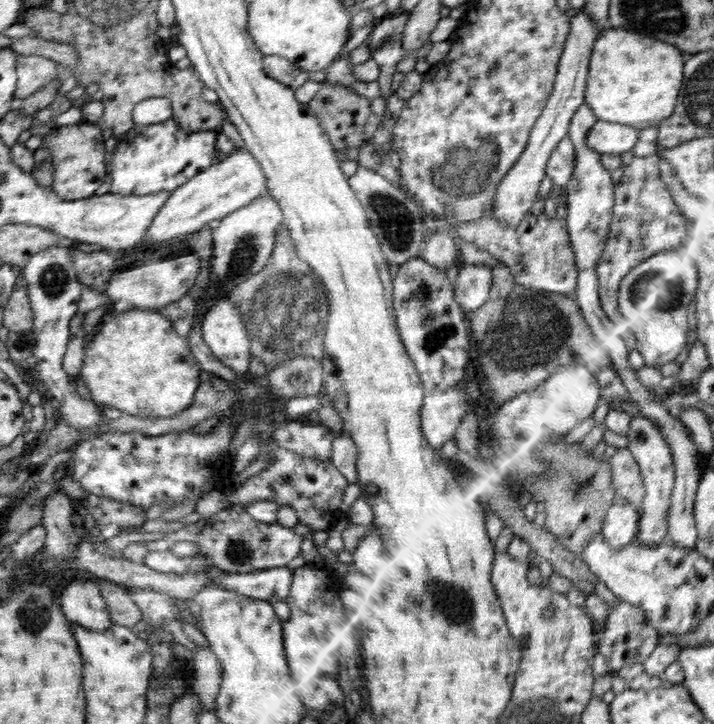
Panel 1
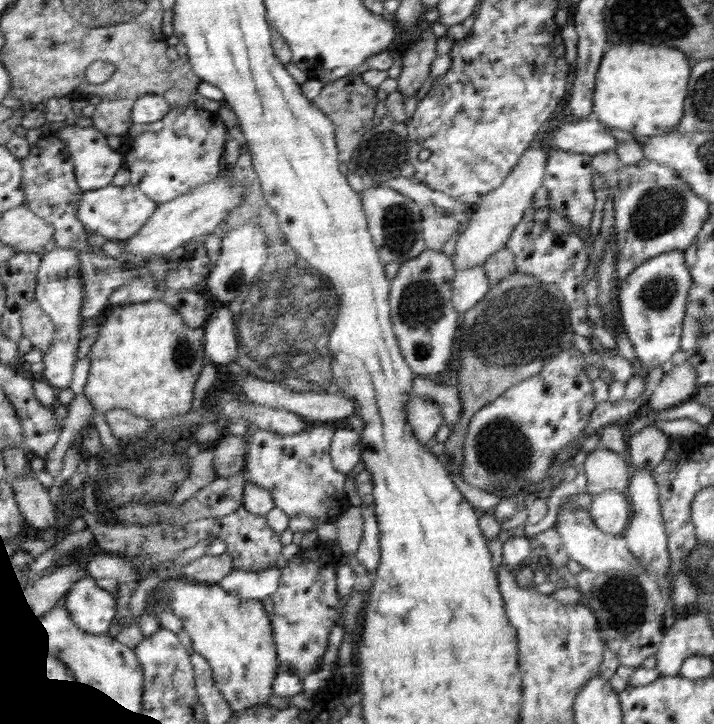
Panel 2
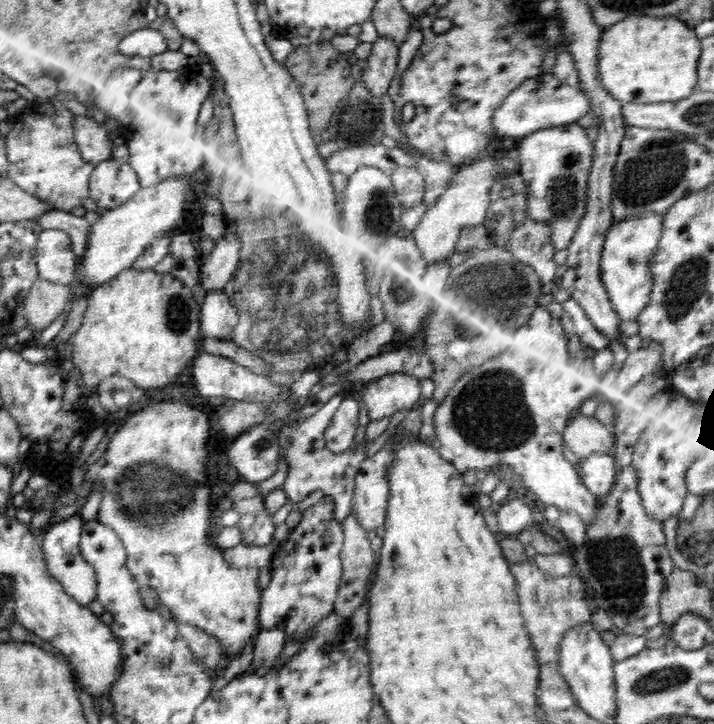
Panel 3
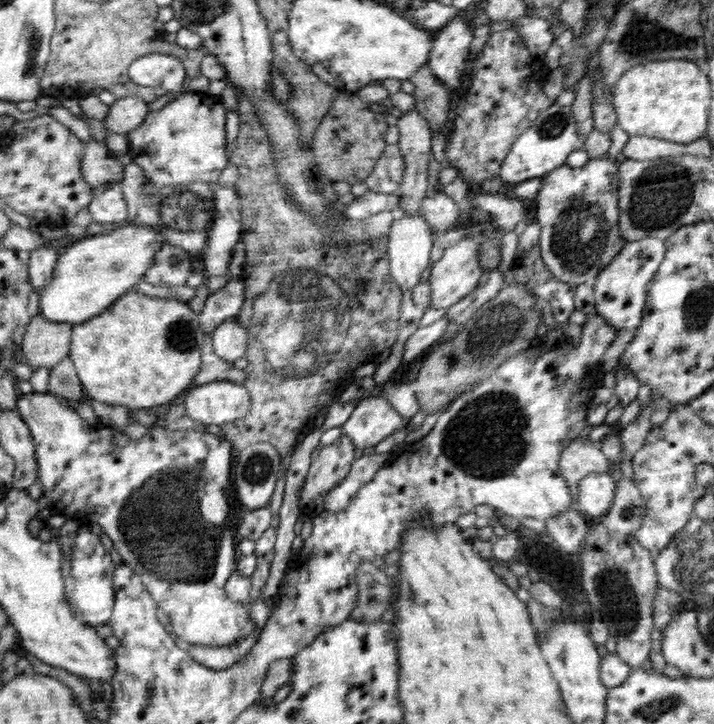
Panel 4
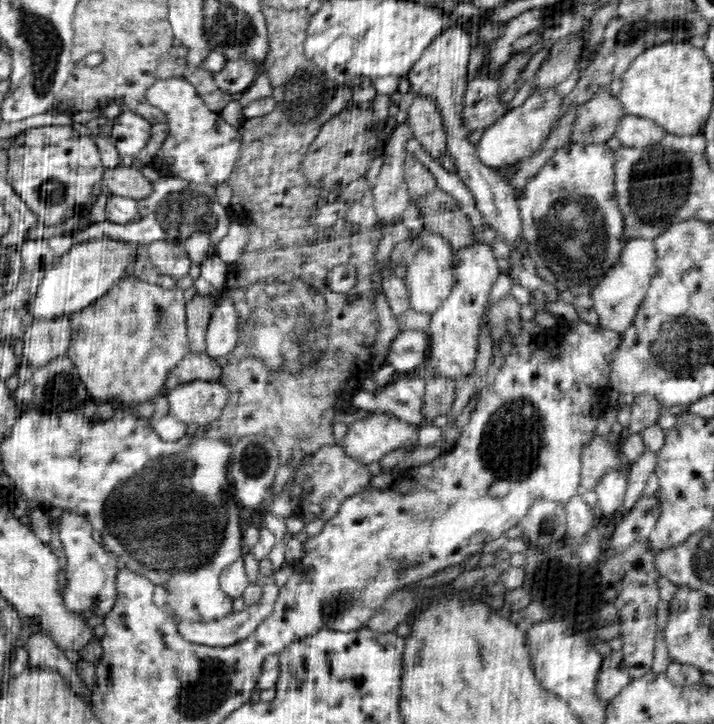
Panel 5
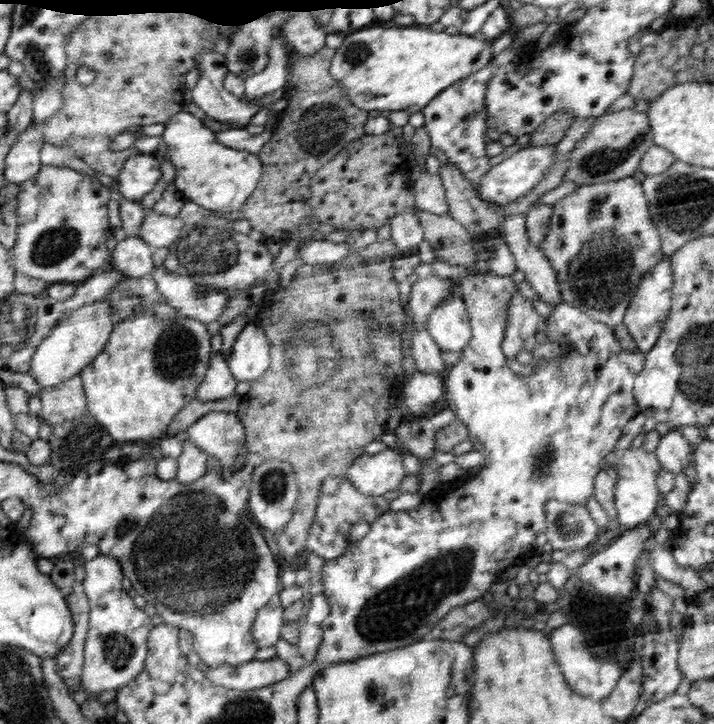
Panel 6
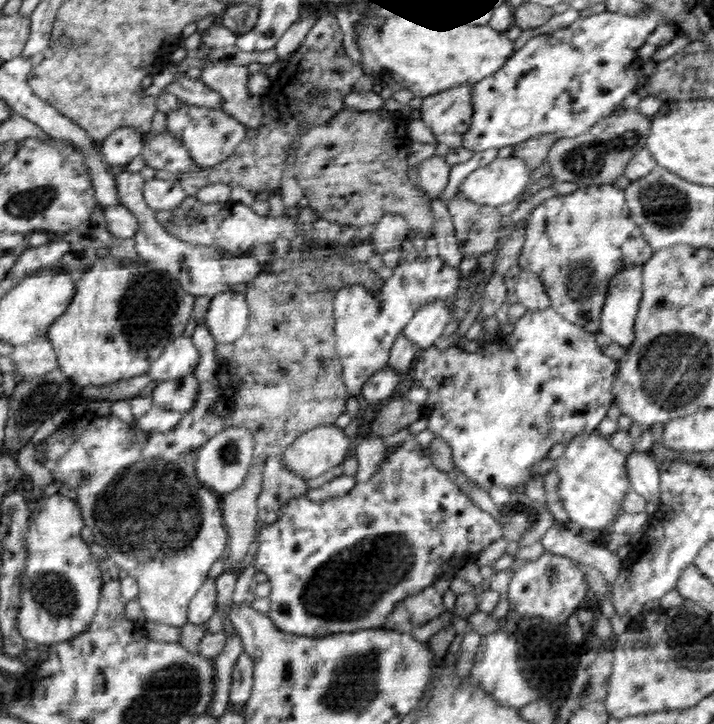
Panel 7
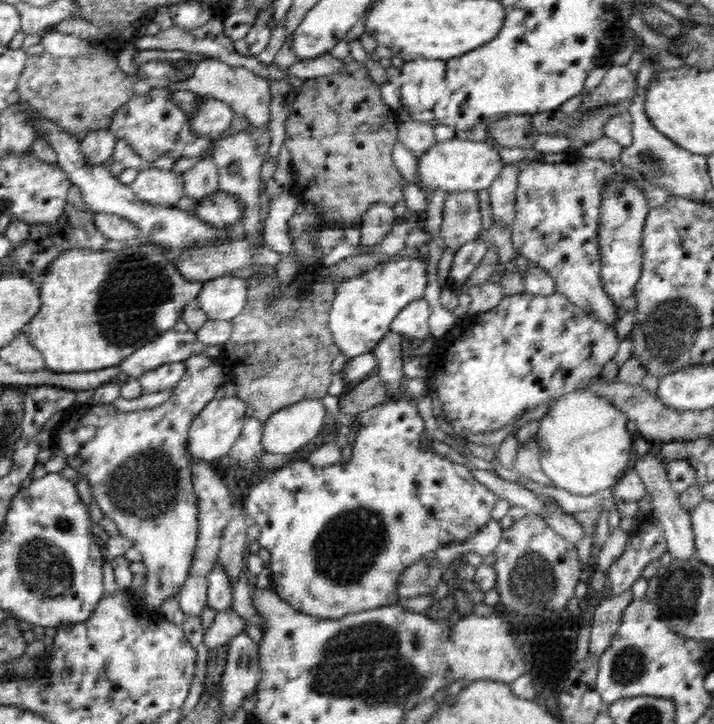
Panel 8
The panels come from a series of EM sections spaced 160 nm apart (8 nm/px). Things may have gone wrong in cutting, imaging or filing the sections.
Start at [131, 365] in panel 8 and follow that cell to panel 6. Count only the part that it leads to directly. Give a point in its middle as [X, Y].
[219, 383]

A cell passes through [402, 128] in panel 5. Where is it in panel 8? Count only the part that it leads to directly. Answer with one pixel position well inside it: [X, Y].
[376, 222]

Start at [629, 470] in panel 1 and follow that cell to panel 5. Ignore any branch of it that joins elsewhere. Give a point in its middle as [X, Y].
[599, 457]

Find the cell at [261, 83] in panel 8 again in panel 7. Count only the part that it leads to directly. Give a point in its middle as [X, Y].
[229, 80]

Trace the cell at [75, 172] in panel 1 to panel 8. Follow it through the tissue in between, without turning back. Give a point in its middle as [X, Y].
[154, 185]

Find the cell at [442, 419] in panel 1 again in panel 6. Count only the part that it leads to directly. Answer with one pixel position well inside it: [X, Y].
[373, 476]

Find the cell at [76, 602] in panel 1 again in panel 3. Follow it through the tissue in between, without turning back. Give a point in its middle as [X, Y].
[61, 541]

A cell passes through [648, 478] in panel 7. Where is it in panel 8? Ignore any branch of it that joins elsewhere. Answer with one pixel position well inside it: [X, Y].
[677, 523]

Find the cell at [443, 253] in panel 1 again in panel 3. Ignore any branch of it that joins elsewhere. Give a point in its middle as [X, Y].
[409, 184]

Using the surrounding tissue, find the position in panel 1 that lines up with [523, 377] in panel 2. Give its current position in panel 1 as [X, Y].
[525, 385]

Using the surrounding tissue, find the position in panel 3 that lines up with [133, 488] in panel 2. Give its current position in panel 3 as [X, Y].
[120, 459]

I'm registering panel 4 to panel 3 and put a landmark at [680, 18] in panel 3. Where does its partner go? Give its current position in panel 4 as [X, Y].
[685, 56]

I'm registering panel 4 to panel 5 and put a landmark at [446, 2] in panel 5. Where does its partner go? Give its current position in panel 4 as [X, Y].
[458, 23]

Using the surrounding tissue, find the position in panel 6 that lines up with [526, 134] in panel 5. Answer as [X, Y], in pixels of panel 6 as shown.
[546, 167]

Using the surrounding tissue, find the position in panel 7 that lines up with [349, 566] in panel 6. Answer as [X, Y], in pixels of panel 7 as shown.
[297, 543]

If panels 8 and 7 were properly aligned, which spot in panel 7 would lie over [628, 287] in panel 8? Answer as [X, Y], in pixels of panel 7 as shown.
[625, 323]

